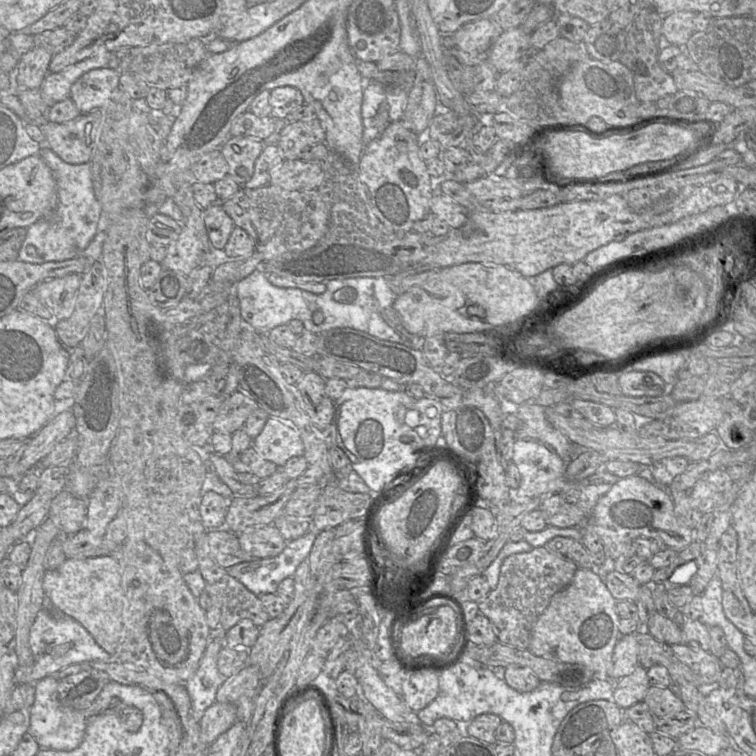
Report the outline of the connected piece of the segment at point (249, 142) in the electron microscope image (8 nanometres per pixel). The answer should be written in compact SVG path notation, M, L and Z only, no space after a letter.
M232 136L221 146L220 151L228 166L227 173L240 186L252 177L255 161L263 148L263 140Z

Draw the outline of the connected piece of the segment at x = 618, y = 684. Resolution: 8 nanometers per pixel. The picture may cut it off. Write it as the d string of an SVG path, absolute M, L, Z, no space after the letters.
M640 665L630 675L613 682L613 701L621 709L643 701L648 688L651 686L647 669Z

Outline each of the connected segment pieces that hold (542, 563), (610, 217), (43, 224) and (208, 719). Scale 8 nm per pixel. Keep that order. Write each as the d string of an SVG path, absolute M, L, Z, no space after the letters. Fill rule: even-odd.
M546 546L535 547L530 552L517 553L505 558L496 588L477 603L480 614L487 617L493 625L498 642L517 649L528 649L535 622L545 611L551 598L570 584L577 569L578 566L572 560L558 556Z
M446 176L441 180L436 180L436 192L442 193L465 207L469 212L469 219L463 227L451 229L443 240L434 247L423 247L424 259L415 265L430 265L434 268L446 268L464 263L502 265L519 272L524 277L534 277L560 264L573 265L584 260L590 252L610 242L621 241L626 236L640 230L674 223L686 216L702 213L716 206L732 206L742 189L742 186L734 178L721 177L694 189L692 194L680 205L659 215L639 215L635 213L620 195L611 195L599 201L561 202L548 208L496 213L483 208L466 189L465 184Z
M46 145L40 149L39 155L54 174L58 202L50 216L27 227L17 259L31 264L64 261L82 255L96 233L103 229L102 208L93 189L91 163L66 163ZM29 245L35 247L37 255L26 253Z
M215 702L205 710L199 721L200 740L207 745L212 744L237 720L237 710L233 704Z

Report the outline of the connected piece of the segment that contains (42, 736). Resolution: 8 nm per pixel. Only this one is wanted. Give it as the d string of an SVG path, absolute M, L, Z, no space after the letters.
M44 677L35 683L35 699L30 708L30 725L27 733L32 735L41 749L71 751L77 748L85 736L87 719L83 710L64 707L57 694L58 680Z

